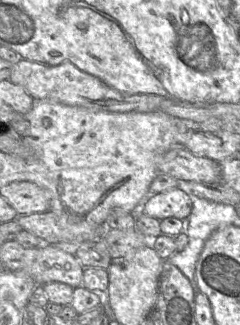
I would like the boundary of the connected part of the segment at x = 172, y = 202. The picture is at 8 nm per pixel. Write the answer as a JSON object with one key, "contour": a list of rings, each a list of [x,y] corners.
{"contour":[[[185,184],[158,194],[149,194],[143,201],[143,214],[163,220],[175,217],[188,219],[192,211],[192,198]]]}

